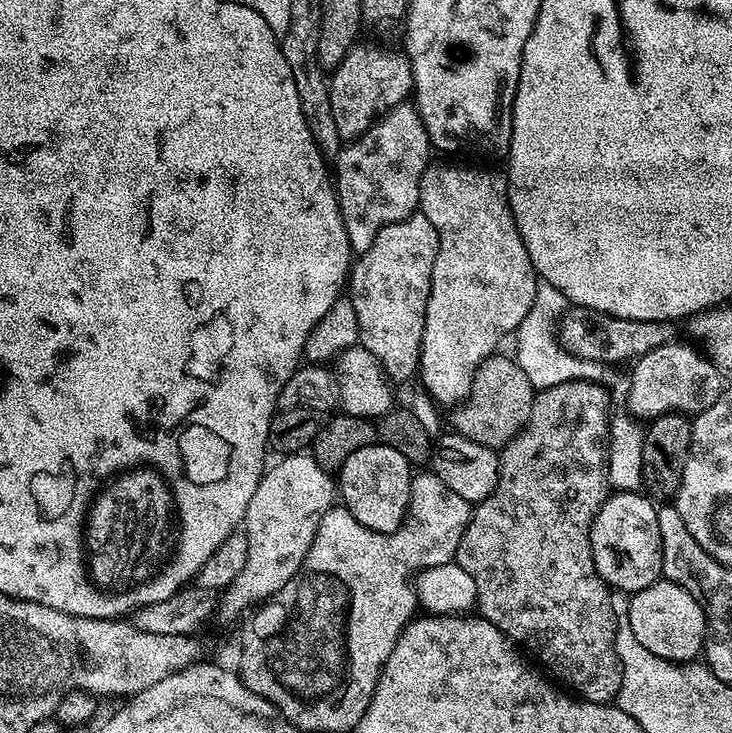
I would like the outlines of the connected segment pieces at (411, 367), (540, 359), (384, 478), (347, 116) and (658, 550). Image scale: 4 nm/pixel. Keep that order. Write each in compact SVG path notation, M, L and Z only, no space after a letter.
M413 214L405 220L386 226L374 238L374 246L370 250L359 253L355 257L346 281L346 292L354 306L354 314L358 314L359 343L363 344L382 366L389 381L408 380L417 375L420 366L420 347L424 333L426 318L426 302L430 298L434 258L438 254L438 234L434 226L430 226L430 218L422 214Z
M537 279L534 302L530 306L526 318L522 318L519 328L514 333L516 365L522 370L522 374L526 374L526 378L531 382L533 389L539 390L550 386L558 386L562 382L585 375L585 361L570 355L565 348L561 348L554 333L554 327L560 317L564 315L569 304L569 300L554 286L550 286L550 282Z
M379 442L371 443L349 451L338 473L338 496L344 499L341 500L343 507L348 508L362 526L387 534L398 530L408 515L414 469L409 460L398 454L398 450Z
M358 44L331 73L328 82L330 107L338 134L344 142L356 140L380 116L405 103L413 93L412 66L405 55L399 55Z
M613 491L598 510L590 530L590 546L594 566L600 577L608 583L609 589L621 588L625 594L631 594L661 579L664 567L657 511L657 505L639 491Z

